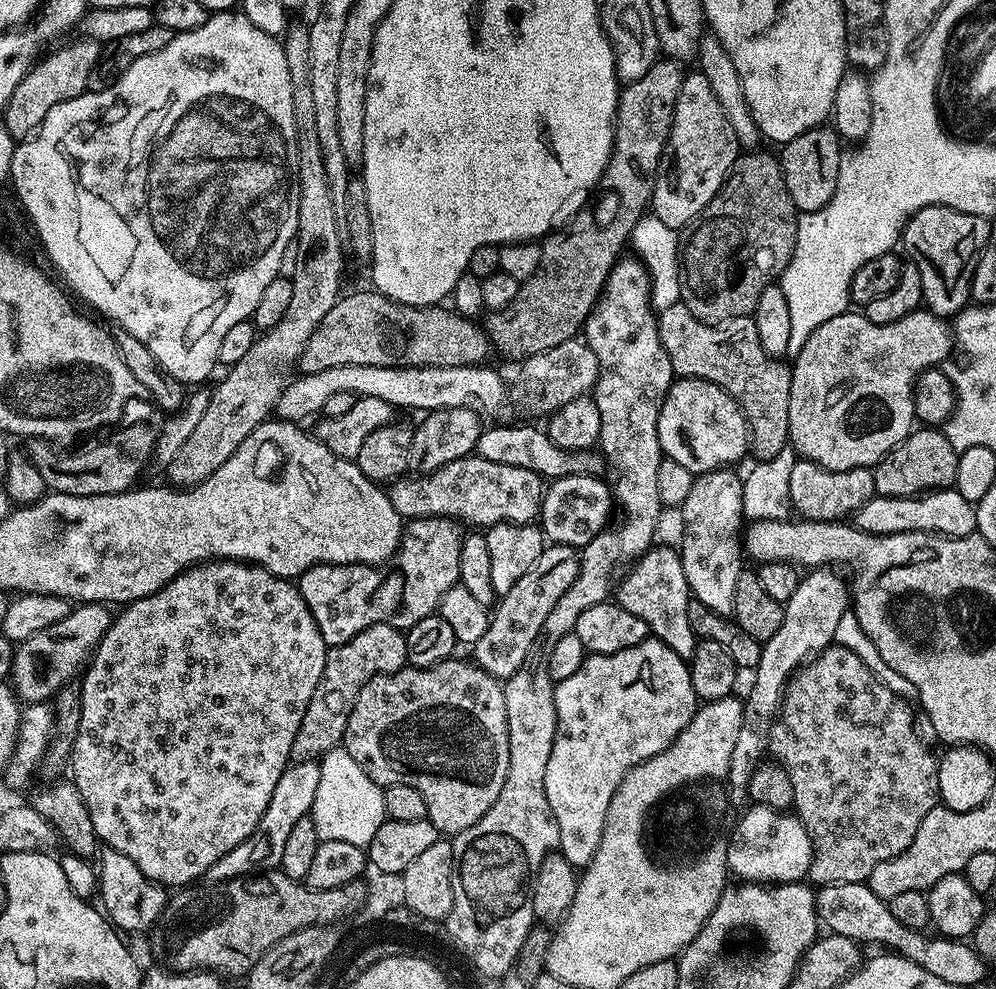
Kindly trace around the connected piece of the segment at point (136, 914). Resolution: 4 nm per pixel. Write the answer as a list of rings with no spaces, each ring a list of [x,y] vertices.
[[[105,847],[98,856],[99,896],[98,904],[104,915],[124,934],[155,929],[170,899],[165,885],[159,884],[157,880],[148,880],[146,874],[134,866],[134,861],[126,858],[126,854],[118,854],[118,850],[110,847]]]

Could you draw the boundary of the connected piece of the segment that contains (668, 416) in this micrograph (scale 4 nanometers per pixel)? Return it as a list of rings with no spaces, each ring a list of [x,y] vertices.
[[[673,379],[658,414],[658,442],[667,459],[686,466],[694,474],[713,472],[715,468],[736,466],[750,452],[748,420],[738,402],[708,380]]]

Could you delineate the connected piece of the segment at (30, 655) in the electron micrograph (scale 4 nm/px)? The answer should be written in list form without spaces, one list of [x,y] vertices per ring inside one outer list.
[[[102,604],[73,607],[62,622],[54,622],[54,626],[46,626],[46,630],[38,630],[38,634],[30,634],[30,638],[15,645],[10,683],[25,705],[51,701],[61,688],[83,673],[112,624],[114,616],[108,612],[111,611]]]

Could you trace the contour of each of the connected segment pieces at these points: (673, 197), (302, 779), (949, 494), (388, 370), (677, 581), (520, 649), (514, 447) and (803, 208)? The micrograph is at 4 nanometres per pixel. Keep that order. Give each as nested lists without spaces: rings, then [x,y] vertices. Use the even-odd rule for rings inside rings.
[[[689,71],[678,90],[670,138],[666,142],[666,150],[660,159],[660,169],[652,191],[651,211],[658,218],[662,218],[662,222],[666,222],[666,226],[671,228],[680,230],[691,225],[698,213],[718,194],[718,190],[724,185],[724,179],[727,178],[729,170],[732,169],[741,152],[734,126],[730,126],[730,122],[726,122],[726,114],[722,114],[722,106],[714,94],[710,82],[706,82],[703,72]]]
[[[297,760],[278,778],[278,786],[274,786],[274,794],[270,794],[270,806],[266,806],[266,814],[258,822],[254,834],[246,838],[246,842],[238,842],[234,850],[222,854],[214,866],[210,866],[207,879],[212,882],[233,880],[239,876],[253,875],[257,870],[272,870],[282,862],[282,849],[286,847],[286,837],[298,822],[298,818],[309,815],[314,806],[314,794],[318,790],[320,765],[316,760]]]
[[[956,487],[918,496],[872,496],[854,513],[855,527],[875,536],[903,532],[935,532],[938,536],[970,536],[976,532],[976,504],[962,498]]]
[[[330,366],[330,370],[297,375],[282,390],[276,402],[275,415],[282,420],[304,422],[307,416],[323,413],[326,402],[334,394],[354,394],[356,397],[382,398],[393,409],[421,408],[421,413],[443,408],[469,408],[488,418],[504,408],[508,388],[504,380],[489,366],[422,366],[421,368],[391,368],[390,366]]]
[[[675,547],[649,548],[619,577],[614,588],[615,603],[620,604],[622,610],[630,610],[630,614],[638,614],[638,618],[646,622],[649,633],[655,639],[670,646],[674,654],[687,661],[691,661],[698,643],[698,638],[690,626],[689,599],[686,570],[682,570],[680,554]]]
[[[549,543],[538,554],[538,562],[510,586],[505,596],[499,597],[494,611],[491,613],[486,634],[471,645],[471,659],[477,668],[501,682],[510,679],[526,662],[526,654],[530,654],[530,646],[534,646],[534,638],[538,638],[538,630],[542,630],[542,622],[550,615],[550,610],[558,603],[558,598],[574,586],[574,578],[578,578],[580,569],[580,552],[569,544]]]
[[[496,424],[493,428],[485,427],[476,443],[475,455],[486,458],[486,462],[498,462],[498,466],[534,470],[534,474],[549,481],[563,476],[603,477],[606,472],[606,461],[599,451],[567,452],[565,448],[554,446],[543,427],[535,428],[532,424]]]
[[[821,126],[806,130],[806,134],[798,134],[798,138],[779,149],[778,159],[782,166],[782,174],[786,178],[786,190],[790,190],[790,198],[797,213],[822,210],[826,202],[834,198],[842,159],[840,147],[842,141],[839,135],[831,127]]]

